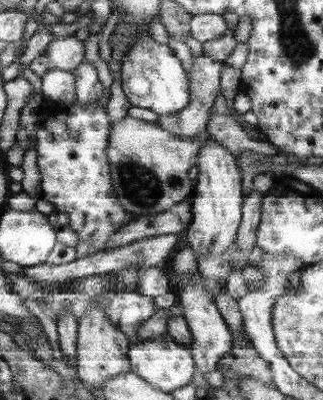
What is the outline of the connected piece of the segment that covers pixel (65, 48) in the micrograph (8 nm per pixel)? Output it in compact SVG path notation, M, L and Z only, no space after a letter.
M70 35L55 40L48 46L46 53L54 64L54 68L73 71L85 61L85 44Z

